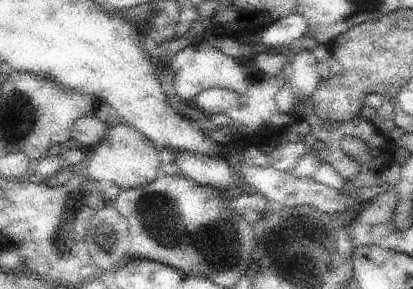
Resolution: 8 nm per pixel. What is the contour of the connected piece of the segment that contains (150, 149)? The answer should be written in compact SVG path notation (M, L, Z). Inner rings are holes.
M127 122L109 126L104 139L93 149L92 157L84 165L84 171L94 182L109 180L122 190L147 187L158 178L161 171L159 152L151 141Z

